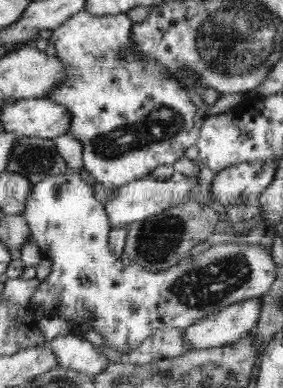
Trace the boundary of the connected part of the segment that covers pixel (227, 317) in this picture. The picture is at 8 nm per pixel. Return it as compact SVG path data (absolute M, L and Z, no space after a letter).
M262 297L248 298L211 314L185 328L183 339L195 349L215 348L248 339L259 322Z

